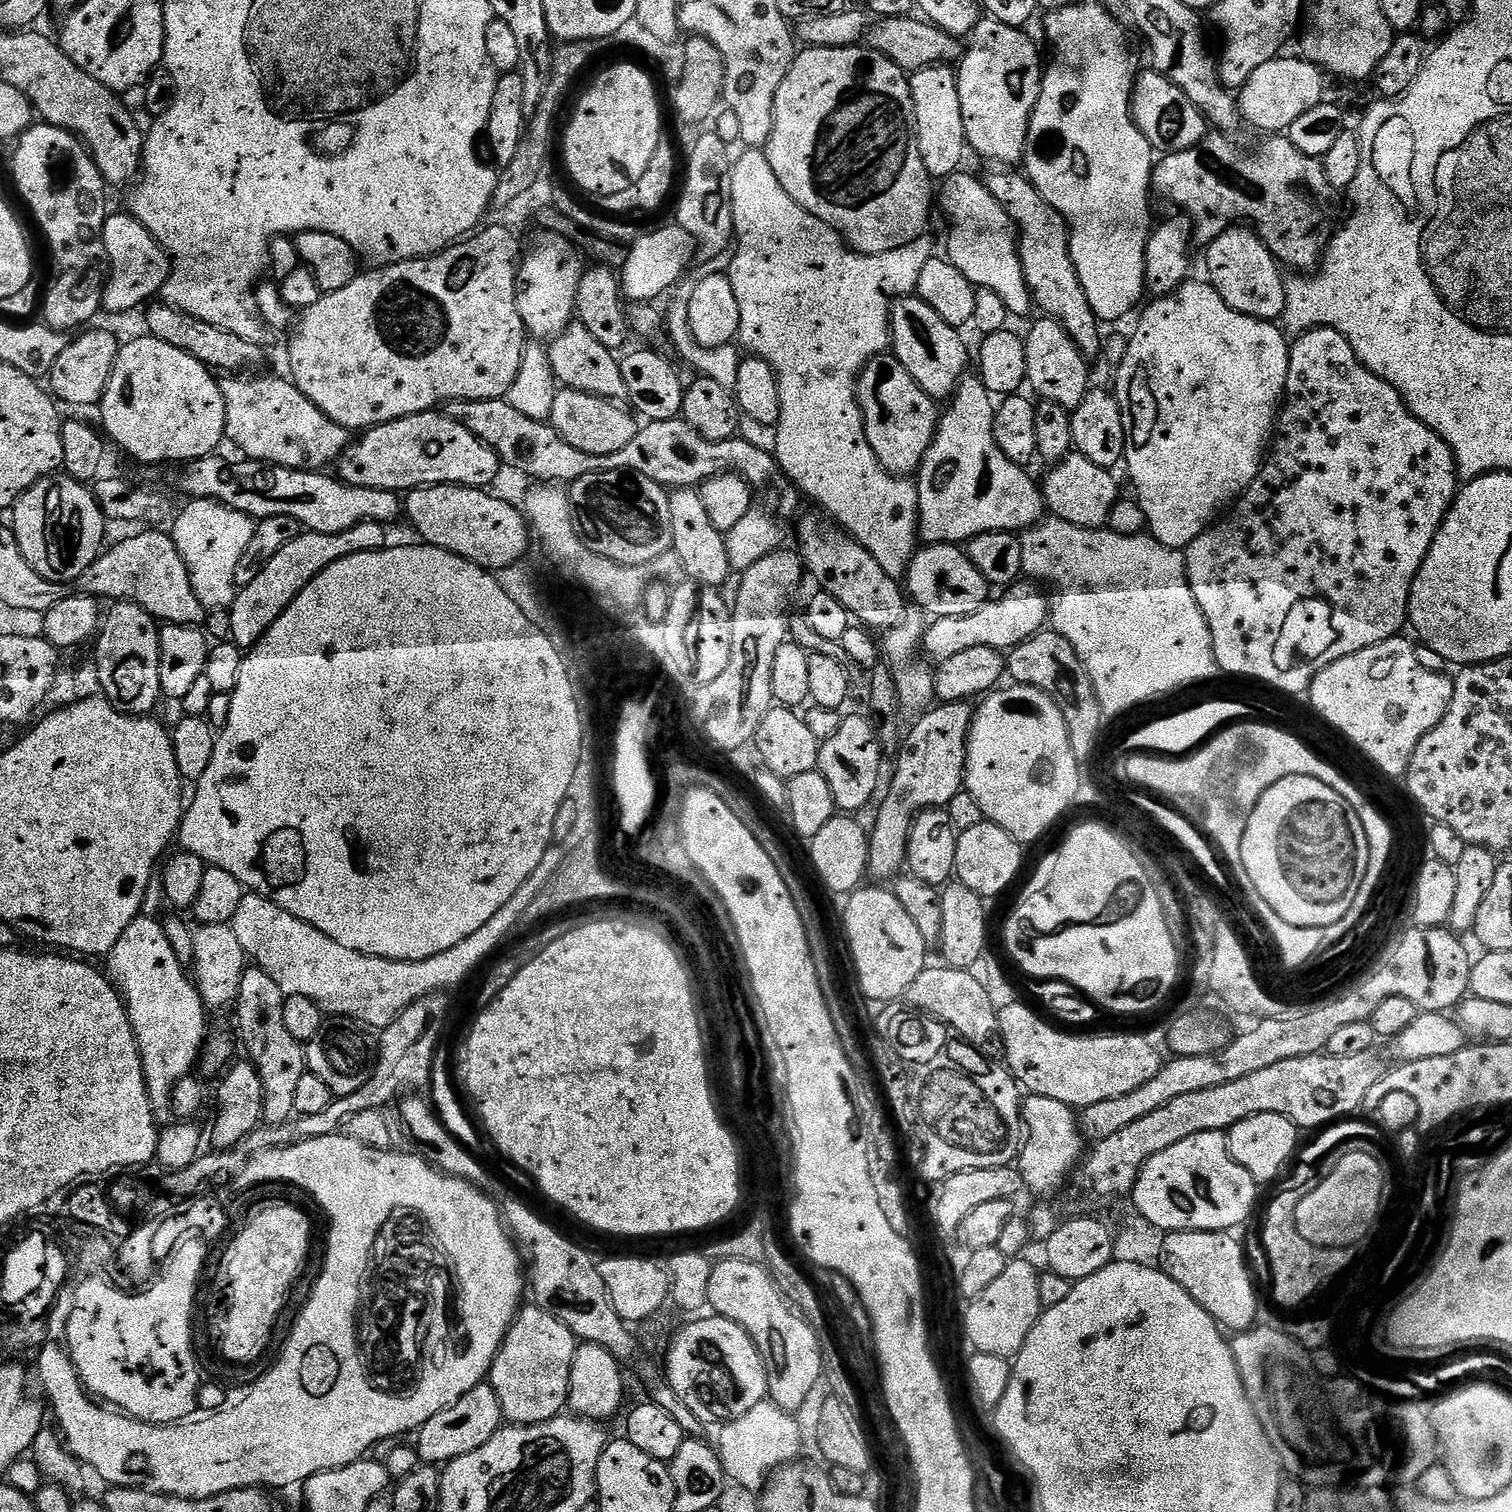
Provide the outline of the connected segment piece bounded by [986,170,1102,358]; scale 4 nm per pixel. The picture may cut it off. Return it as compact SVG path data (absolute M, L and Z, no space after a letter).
M996 170L986 183L990 194L998 198L998 202L1012 219L1018 233L1018 251L1024 277L1037 309L1041 308L1045 317L1058 321L1066 332L1074 338L1080 352L1085 357L1093 358L1100 352L1101 321L1097 320L1094 310L1090 310L1090 301L1086 299L1086 290L1082 290L1082 282L1078 278L1078 270L1074 270L1074 258L1070 254L1068 241L1068 221L1038 190L1027 175L1016 170Z

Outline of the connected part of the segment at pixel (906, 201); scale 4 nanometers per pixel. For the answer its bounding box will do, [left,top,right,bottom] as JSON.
[766,46,934,256]

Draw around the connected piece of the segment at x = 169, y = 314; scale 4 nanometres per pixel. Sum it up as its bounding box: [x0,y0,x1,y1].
[147,302,265,374]

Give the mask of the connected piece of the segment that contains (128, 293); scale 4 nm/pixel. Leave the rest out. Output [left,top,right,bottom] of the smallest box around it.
[102,214,170,313]

